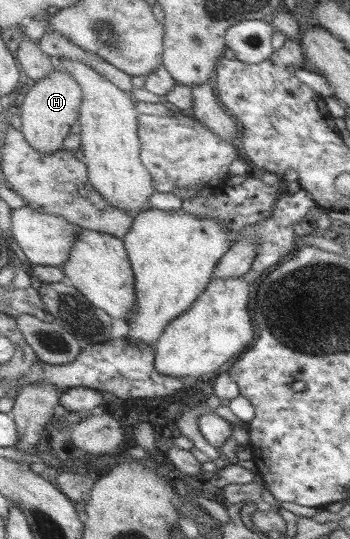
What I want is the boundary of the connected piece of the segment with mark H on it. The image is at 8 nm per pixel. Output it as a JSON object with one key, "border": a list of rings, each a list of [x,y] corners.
{"border":[[[55,68],[51,75],[31,85],[21,103],[20,130],[33,150],[51,154],[63,149],[65,137],[70,134],[71,125],[77,121],[81,105],[81,89],[77,81],[69,73]]]}

